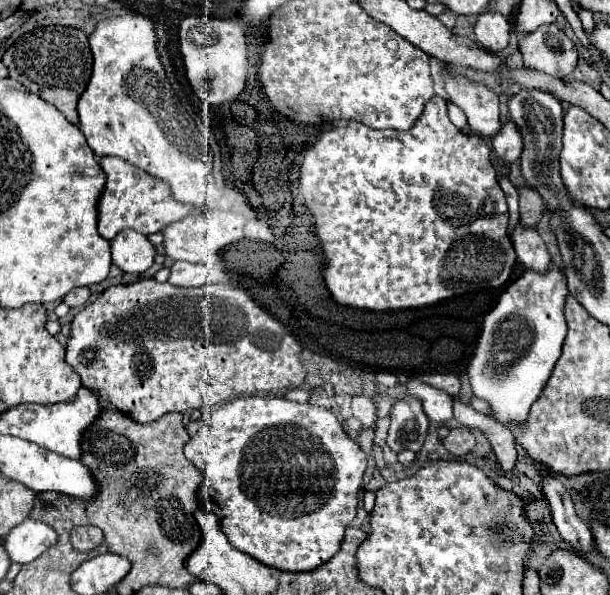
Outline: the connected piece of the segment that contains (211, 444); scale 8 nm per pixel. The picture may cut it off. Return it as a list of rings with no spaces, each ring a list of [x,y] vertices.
[[[240,397],[234,399],[222,407],[218,407],[212,417],[200,427],[198,435],[192,437],[184,445],[184,455],[190,463],[194,463],[202,473],[204,473],[204,487],[200,491],[202,497],[202,507],[214,515],[218,515],[220,527],[228,535],[230,543],[240,549],[250,553],[254,559],[258,559],[264,565],[282,569],[282,571],[312,571],[320,565],[324,565],[328,559],[332,559],[342,545],[344,531],[356,517],[356,507],[358,507],[358,489],[362,485],[362,475],[366,471],[366,453],[358,447],[358,443],[344,431],[342,423],[336,419],[336,415],[330,409],[324,409],[320,405],[312,403],[294,403],[284,397]]]

